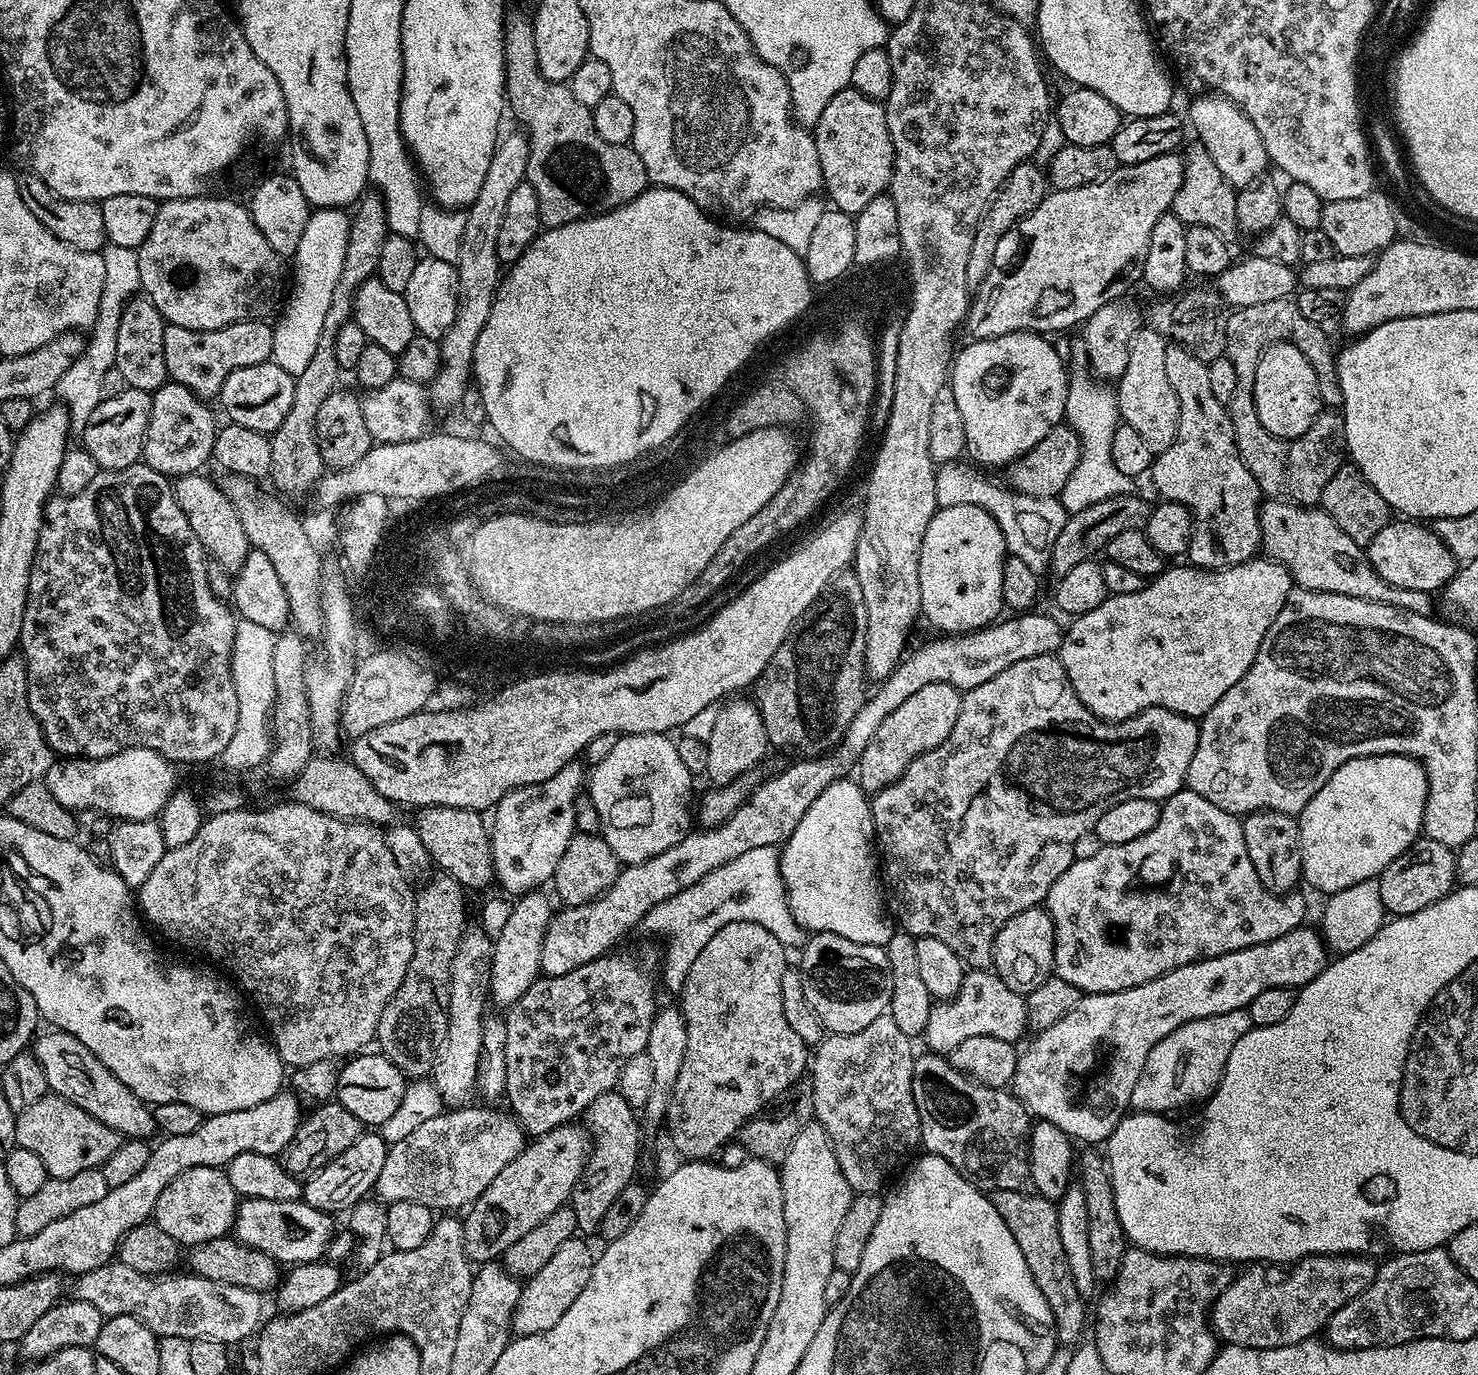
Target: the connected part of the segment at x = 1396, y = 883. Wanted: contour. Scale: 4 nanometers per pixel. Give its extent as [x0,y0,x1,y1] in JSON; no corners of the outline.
[1378,838,1458,917]

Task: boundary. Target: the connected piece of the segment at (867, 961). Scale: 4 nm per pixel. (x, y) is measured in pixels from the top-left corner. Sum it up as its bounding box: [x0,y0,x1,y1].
[798,932,892,1036]

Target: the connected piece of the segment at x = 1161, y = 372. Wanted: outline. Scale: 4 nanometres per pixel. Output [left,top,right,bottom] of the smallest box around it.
[1114,330,1180,454]

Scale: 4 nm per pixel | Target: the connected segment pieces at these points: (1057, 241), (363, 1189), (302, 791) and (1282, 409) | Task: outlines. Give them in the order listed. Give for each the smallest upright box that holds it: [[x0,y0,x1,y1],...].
[[970,152,1184,336],[302,1130,390,1214],[291,754,397,826],[1253,345,1324,434]]

